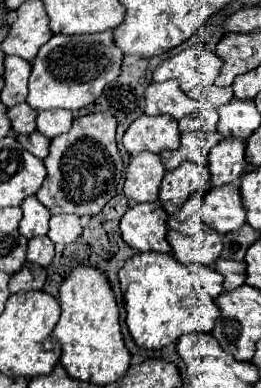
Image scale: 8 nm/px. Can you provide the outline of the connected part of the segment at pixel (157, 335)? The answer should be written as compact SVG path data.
M136 253L118 275L126 307L126 325L138 347L160 349L184 333L210 333L220 315L214 301L224 291L224 277L212 267L180 265L170 253Z

